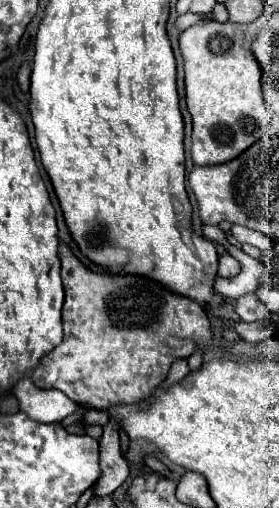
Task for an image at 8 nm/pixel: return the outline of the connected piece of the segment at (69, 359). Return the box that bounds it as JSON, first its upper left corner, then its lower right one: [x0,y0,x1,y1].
[31,246,213,410]

